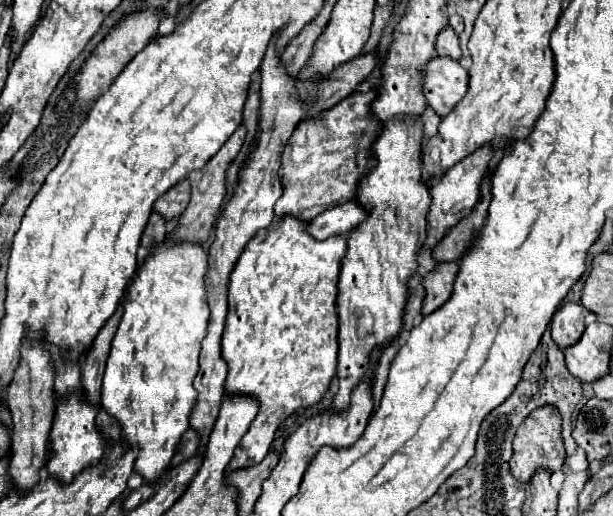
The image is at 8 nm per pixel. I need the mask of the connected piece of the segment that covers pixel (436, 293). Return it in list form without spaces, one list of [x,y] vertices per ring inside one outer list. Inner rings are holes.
[[[442,262],[434,268],[434,272],[424,276],[426,298],[422,302],[422,316],[428,316],[430,312],[434,312],[452,296],[456,272],[458,272],[458,264]]]

